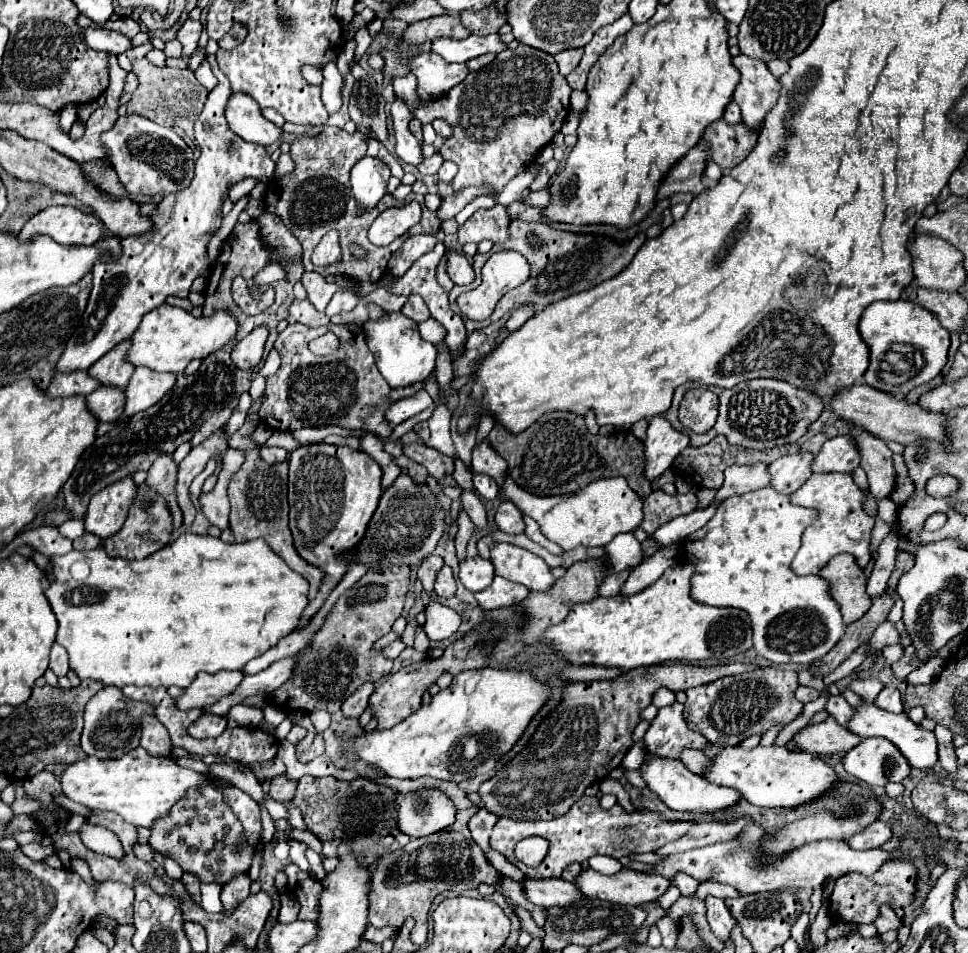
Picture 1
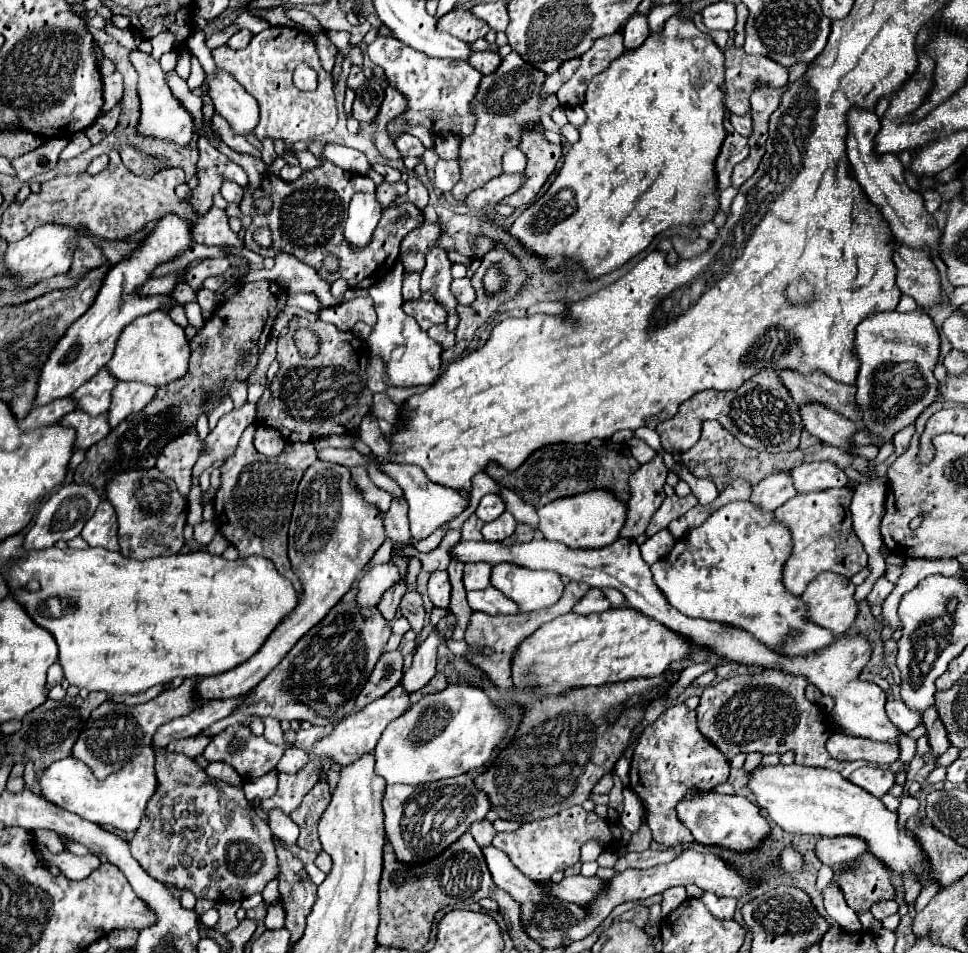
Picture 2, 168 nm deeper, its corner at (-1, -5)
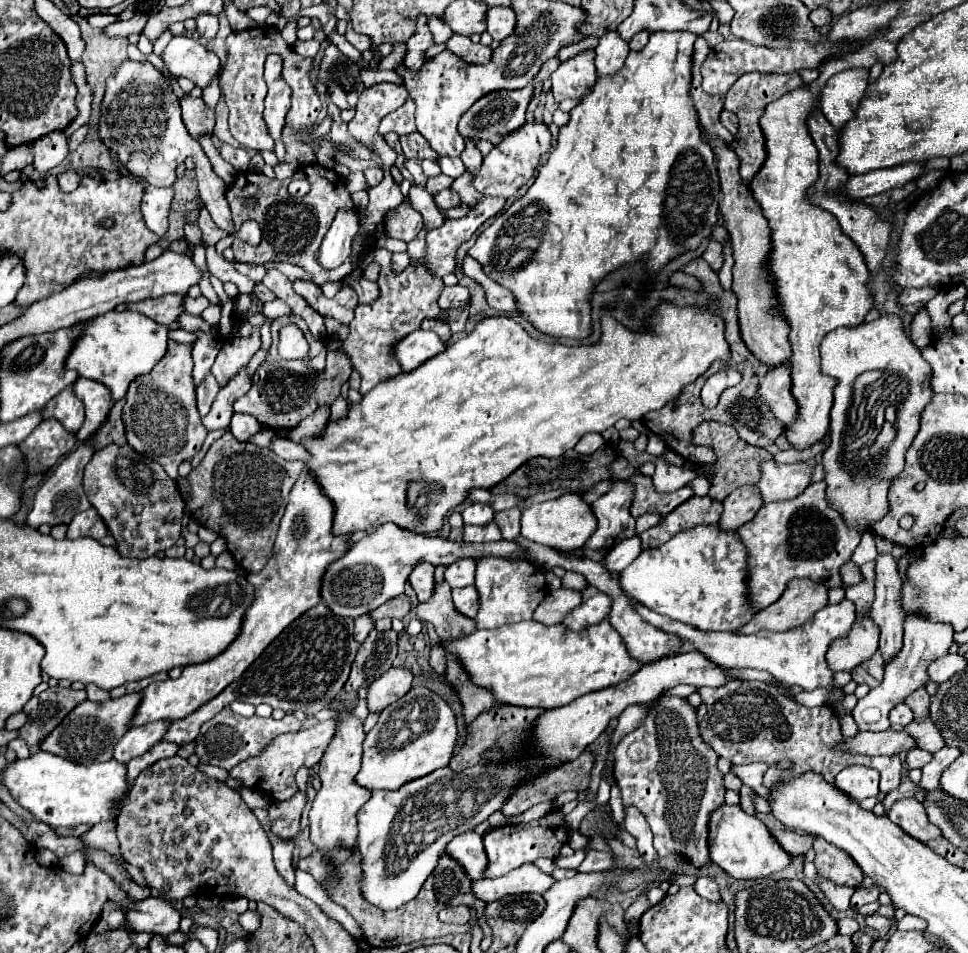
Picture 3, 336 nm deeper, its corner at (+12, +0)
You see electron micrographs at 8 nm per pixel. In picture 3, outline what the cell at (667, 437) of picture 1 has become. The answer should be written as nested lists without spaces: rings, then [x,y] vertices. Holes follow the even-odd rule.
[[[614,481],[614,487],[592,503],[592,513],[598,519],[598,529],[584,543],[582,555],[594,561],[602,561],[606,553],[624,539],[636,535],[636,519],[628,507],[632,503],[634,489],[628,481]]]

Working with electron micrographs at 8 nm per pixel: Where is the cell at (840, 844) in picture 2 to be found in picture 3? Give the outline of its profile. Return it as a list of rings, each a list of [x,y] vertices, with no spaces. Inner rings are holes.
[[[770,829],[770,833],[774,835],[776,843],[780,843],[784,851],[790,853],[792,857],[804,855],[808,849],[812,849],[812,841],[814,841],[812,835],[800,835],[790,829]]]

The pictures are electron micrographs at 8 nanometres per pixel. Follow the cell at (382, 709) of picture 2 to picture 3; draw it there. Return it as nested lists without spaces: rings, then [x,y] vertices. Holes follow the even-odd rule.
[[[328,719],[328,721],[322,721],[314,727],[310,727],[310,729],[280,735],[274,741],[270,741],[268,747],[262,749],[256,757],[242,761],[232,767],[228,773],[230,773],[230,777],[244,781],[244,785],[250,789],[258,789],[262,793],[268,793],[268,797],[272,797],[276,801],[286,801],[298,791],[296,781],[294,781],[296,771],[300,767],[314,767],[320,761],[320,757],[324,755],[324,749],[328,747],[328,743],[334,737],[334,727],[336,727],[336,721]]]

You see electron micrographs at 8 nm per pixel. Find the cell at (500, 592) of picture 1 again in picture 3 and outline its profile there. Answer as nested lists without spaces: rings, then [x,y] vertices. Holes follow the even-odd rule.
[[[468,585],[462,589],[452,589],[452,603],[454,603],[458,613],[474,619],[478,613],[478,591],[476,591],[476,587]]]

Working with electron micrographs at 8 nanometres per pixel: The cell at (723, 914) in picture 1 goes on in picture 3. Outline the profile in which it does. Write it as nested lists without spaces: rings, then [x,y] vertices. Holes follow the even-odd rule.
[[[700,877],[694,887],[696,887],[696,893],[702,895],[702,897],[706,897],[708,901],[720,901],[718,885],[716,885],[714,879],[710,879],[710,877]]]

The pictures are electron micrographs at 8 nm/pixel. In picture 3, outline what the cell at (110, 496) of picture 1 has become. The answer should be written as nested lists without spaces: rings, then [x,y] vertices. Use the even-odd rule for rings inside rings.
[[[94,507],[74,515],[74,519],[68,525],[68,537],[70,539],[78,539],[78,537],[92,537],[96,541],[100,541],[102,545],[110,545],[116,547],[116,539],[110,537],[108,527],[104,525],[102,517],[96,513]]]

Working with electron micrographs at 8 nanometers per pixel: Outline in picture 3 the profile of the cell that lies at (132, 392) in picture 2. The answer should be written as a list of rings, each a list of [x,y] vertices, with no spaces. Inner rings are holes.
[[[78,377],[74,381],[72,391],[84,403],[84,411],[86,411],[86,419],[76,433],[76,439],[84,443],[94,433],[94,429],[98,429],[100,423],[106,419],[108,411],[112,409],[112,397],[102,383],[84,377]]]

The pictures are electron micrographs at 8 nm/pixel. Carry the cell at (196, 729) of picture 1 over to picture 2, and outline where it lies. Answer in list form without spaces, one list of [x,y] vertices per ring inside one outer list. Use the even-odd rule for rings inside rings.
[[[199,734],[199,736],[189,736],[189,738],[173,740],[173,742],[169,744],[169,750],[181,752],[181,754],[185,754],[185,756],[189,756],[189,758],[195,758],[195,756],[199,756],[199,754],[207,748],[209,742],[211,742],[209,736]]]

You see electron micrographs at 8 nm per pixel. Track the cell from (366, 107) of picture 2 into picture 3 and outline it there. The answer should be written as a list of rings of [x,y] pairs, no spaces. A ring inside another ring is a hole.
[[[326,37],[326,41],[330,45],[324,49],[324,57],[320,61],[316,79],[320,83],[326,83],[334,105],[338,105],[340,109],[356,107],[356,101],[358,101],[360,93],[364,91],[364,85],[360,79],[360,69],[354,61],[344,57],[338,51],[338,47],[332,45],[330,37]]]

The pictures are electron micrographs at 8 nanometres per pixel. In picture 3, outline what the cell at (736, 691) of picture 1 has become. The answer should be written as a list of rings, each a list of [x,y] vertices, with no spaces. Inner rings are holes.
[[[730,681],[726,687],[702,687],[702,705],[698,711],[698,727],[704,741],[724,759],[734,765],[740,763],[766,763],[768,771],[764,773],[764,787],[776,789],[782,783],[782,773],[776,769],[776,761],[782,757],[794,763],[794,769],[788,771],[792,777],[804,775],[808,771],[818,773],[824,781],[834,783],[838,771],[850,765],[872,767],[880,773],[882,793],[894,791],[901,781],[901,761],[894,756],[866,756],[850,753],[844,749],[834,749],[842,743],[842,733],[838,717],[832,707],[814,707],[808,709],[788,699],[784,693],[762,681]]]

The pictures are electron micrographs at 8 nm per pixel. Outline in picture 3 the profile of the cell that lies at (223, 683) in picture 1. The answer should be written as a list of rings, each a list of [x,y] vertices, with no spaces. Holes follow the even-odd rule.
[[[140,693],[124,695],[124,697],[118,697],[118,699],[108,699],[108,701],[102,701],[102,703],[82,701],[42,741],[42,749],[52,753],[52,755],[58,755],[58,757],[70,759],[74,763],[80,763],[80,765],[110,761],[114,743],[128,731],[128,721],[132,719],[134,707],[138,707],[138,703],[140,703]]]

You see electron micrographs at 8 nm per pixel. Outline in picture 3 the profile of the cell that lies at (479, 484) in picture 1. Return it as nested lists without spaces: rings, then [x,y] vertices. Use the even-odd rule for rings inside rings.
[[[474,503],[462,511],[462,517],[466,525],[488,525],[494,519],[494,509],[484,503]]]

